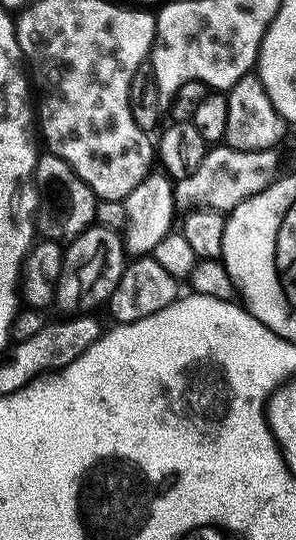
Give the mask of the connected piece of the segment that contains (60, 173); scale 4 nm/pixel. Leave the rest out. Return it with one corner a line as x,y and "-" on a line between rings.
46,151
34,168
34,187
38,190
38,209
34,213
34,228
39,238
59,243
76,240
84,230
95,224
96,198
90,188
72,171
64,159

